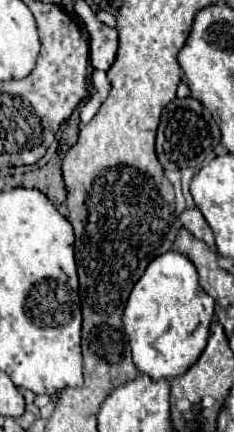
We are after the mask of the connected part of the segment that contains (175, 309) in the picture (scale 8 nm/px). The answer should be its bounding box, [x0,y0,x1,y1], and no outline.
[122,250,214,380]

